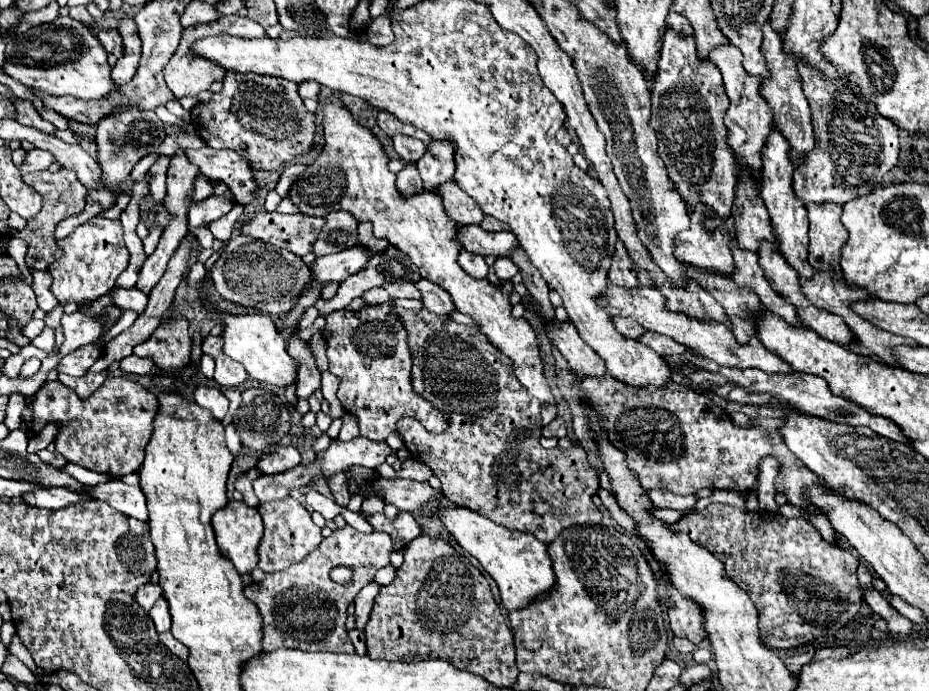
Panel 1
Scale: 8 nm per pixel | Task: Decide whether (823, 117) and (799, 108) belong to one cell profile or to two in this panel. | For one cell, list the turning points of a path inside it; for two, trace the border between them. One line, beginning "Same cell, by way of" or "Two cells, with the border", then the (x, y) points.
Two cells, with the border (795, 167), (799, 165), (799, 162), (806, 157), (814, 146), (811, 107), (803, 92), (798, 64)

